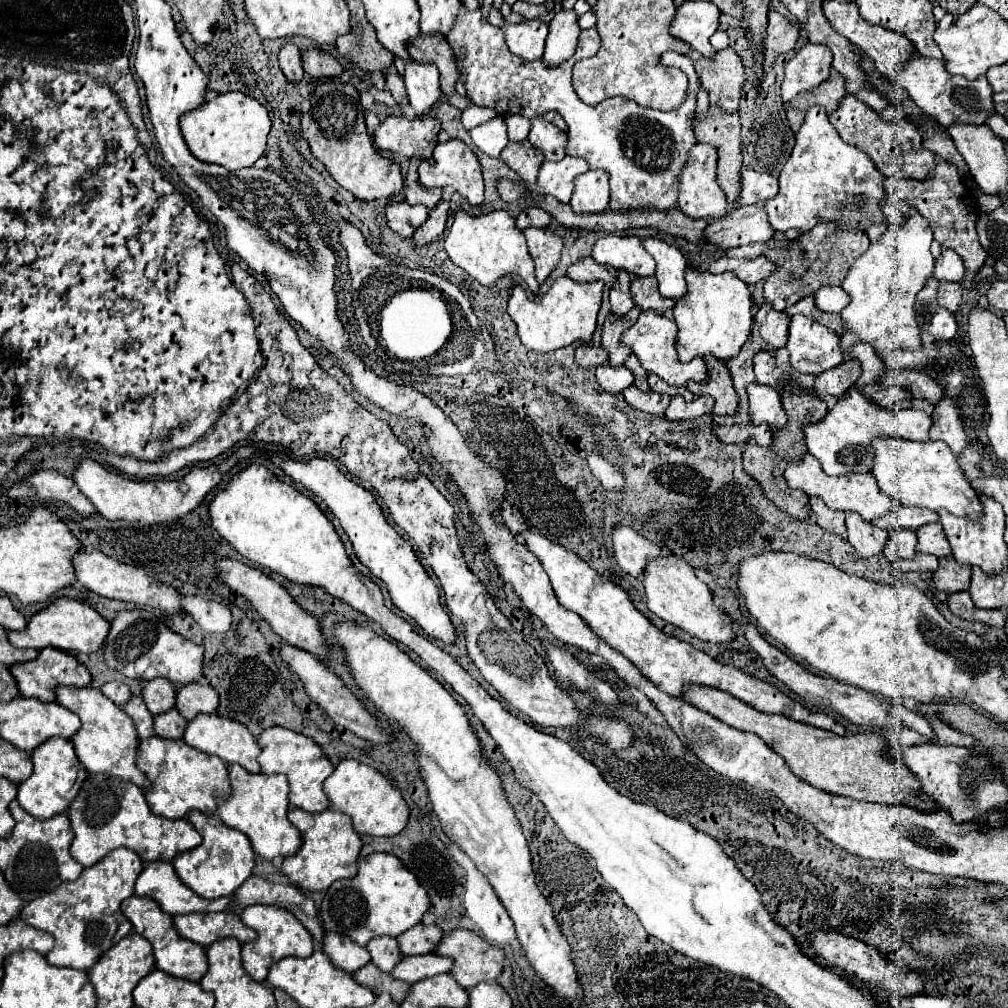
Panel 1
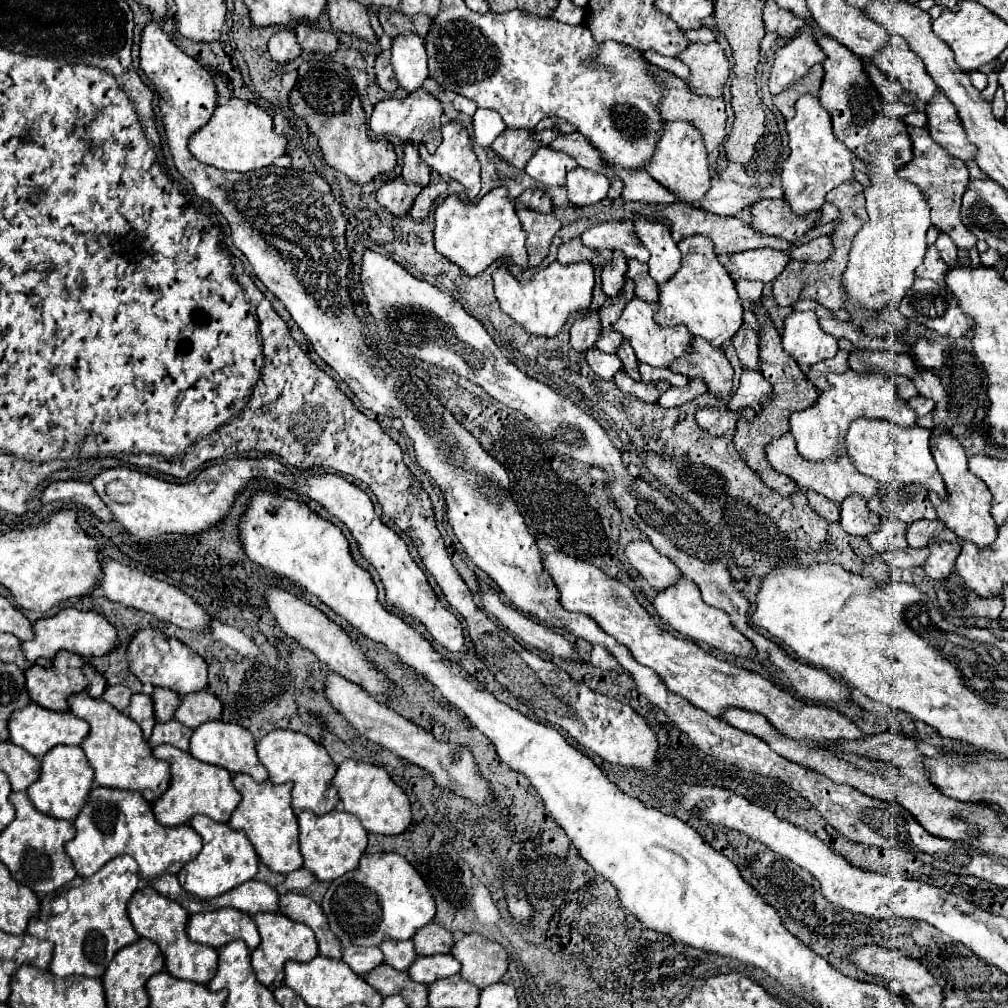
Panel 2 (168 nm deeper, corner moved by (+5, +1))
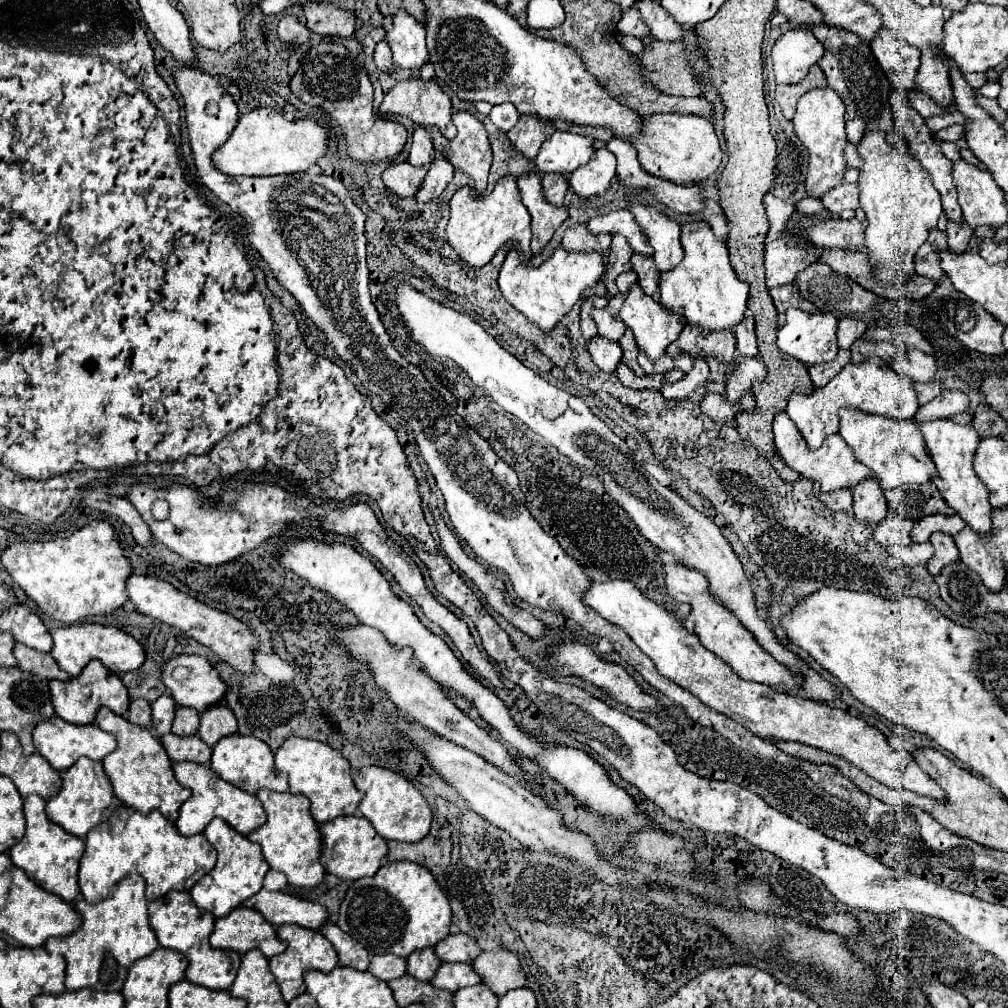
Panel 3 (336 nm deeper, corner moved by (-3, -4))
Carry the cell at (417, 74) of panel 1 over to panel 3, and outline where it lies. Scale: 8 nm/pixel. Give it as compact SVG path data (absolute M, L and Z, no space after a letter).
M398 11L388 21L386 41L392 47L396 67L414 71L426 63L426 29L412 15Z

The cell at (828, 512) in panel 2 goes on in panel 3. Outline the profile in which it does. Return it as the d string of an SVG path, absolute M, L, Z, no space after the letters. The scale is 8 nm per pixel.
M814 483L814 495L832 511L848 513L852 509L852 491L836 491L836 493L820 493L820 485Z

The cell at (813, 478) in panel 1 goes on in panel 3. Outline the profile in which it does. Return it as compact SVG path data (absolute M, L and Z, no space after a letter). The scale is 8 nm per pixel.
M778 413L774 417L774 445L776 445L776 453L784 459L788 467L792 467L796 473L800 473L810 481L818 481L824 493L832 493L838 489L854 489L858 483L874 477L874 473L868 471L868 467L852 459L852 451L848 449L844 439L840 439L840 435L830 435L830 439L826 439L824 445L816 451L808 449L798 427L792 423L792 419L786 413Z

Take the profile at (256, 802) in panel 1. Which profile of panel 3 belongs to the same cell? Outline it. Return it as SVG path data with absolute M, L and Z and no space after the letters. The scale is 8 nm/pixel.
M260 789L256 797L262 801L266 811L266 823L250 831L248 839L262 847L262 855L270 869L282 871L290 885L296 887L316 887L322 883L324 867L318 861L320 855L320 831L310 815L310 801L304 795L276 793L270 789Z

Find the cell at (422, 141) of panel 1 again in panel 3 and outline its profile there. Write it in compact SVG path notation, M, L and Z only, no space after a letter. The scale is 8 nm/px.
M408 79L402 81L398 85L394 85L384 101L380 103L380 113L388 115L388 117L406 117L410 119L416 127L426 127L428 131L432 127L438 127L442 131L442 135L446 139L452 139L456 135L456 127L452 123L452 105L450 105L450 97L440 89L440 85L436 81L422 81L422 79Z

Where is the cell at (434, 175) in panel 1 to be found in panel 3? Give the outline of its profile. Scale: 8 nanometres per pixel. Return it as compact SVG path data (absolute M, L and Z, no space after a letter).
M454 113L452 121L458 129L456 137L452 141L446 141L438 131L432 131L434 147L436 151L446 155L454 169L468 173L474 179L478 195L482 195L486 189L488 169L492 165L492 151L486 137L486 129L470 113Z

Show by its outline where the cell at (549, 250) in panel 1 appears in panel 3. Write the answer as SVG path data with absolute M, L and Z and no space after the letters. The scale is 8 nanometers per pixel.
M530 173L522 175L518 179L518 189L524 207L528 209L532 217L532 251L534 255L540 255L546 243L552 239L556 229L568 219L568 209L566 207L552 207L542 191L540 191L540 173Z

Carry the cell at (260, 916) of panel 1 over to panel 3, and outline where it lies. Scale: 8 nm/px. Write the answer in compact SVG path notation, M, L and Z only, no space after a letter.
M280 925L276 929L276 937L280 941L284 941L288 947L284 953L276 955L270 959L270 971L272 975L276 977L276 983L280 985L280 991L282 991L282 997L286 1001L292 1001L296 995L304 993L306 991L306 985L304 985L304 971L306 969L316 969L316 971L332 971L336 965L338 965L338 955L332 947L332 943L320 933L320 931L314 931L314 929L306 929L306 927L298 927L298 925Z

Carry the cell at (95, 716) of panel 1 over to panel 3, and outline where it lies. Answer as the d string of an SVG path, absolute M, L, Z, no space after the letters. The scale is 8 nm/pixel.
M102 707L94 719L94 723L102 729L108 731L116 737L116 751L106 755L102 759L104 771L112 783L114 795L128 807L148 813L152 809L158 809L168 821L178 819L178 809L180 805L190 797L190 791L182 787L172 771L172 761L168 759L162 743L144 727L136 727L128 723L128 719L112 713L108 707Z

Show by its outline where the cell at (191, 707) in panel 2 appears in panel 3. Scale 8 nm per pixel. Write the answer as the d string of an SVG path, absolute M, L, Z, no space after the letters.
M212 705L200 713L198 735L210 747L216 743L216 739L220 739L224 735L232 735L232 733L238 733L238 727L236 727L236 717L234 717L230 707Z

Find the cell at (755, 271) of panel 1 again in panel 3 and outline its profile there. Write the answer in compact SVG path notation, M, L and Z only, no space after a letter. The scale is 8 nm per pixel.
M788 233L784 239L770 241L766 245L766 285L780 287L794 281L796 273L804 271L810 263L816 261L816 255L808 251L808 241L804 239L804 249L798 247L798 239Z

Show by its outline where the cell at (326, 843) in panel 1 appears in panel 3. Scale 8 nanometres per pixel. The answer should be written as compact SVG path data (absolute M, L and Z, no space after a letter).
M346 815L346 817L336 817L332 821L320 823L318 829L322 835L320 863L328 873L336 875L338 879L356 881L360 877L372 877L380 869L388 847L386 847L386 841L374 831L368 819Z

